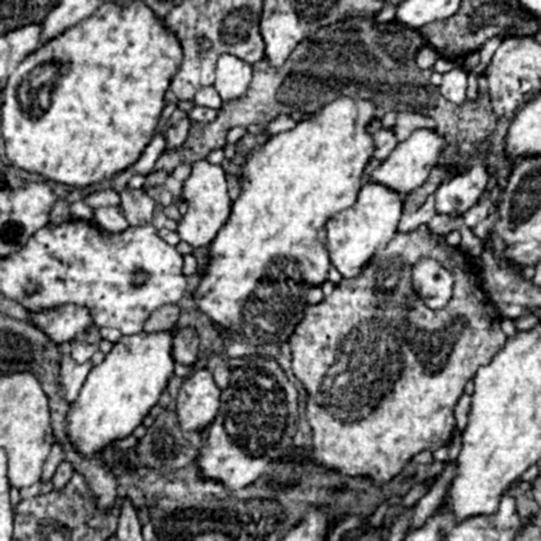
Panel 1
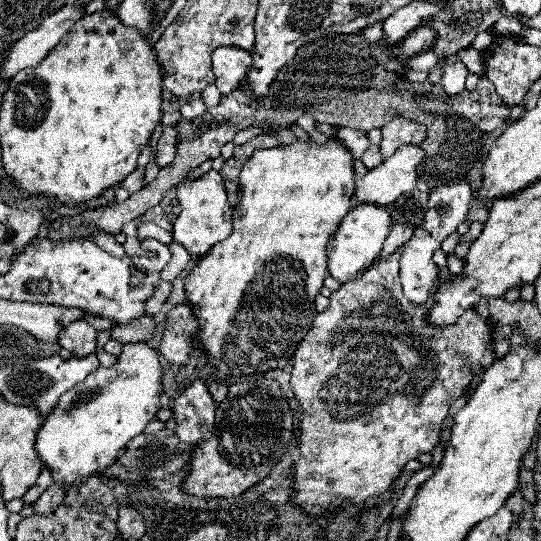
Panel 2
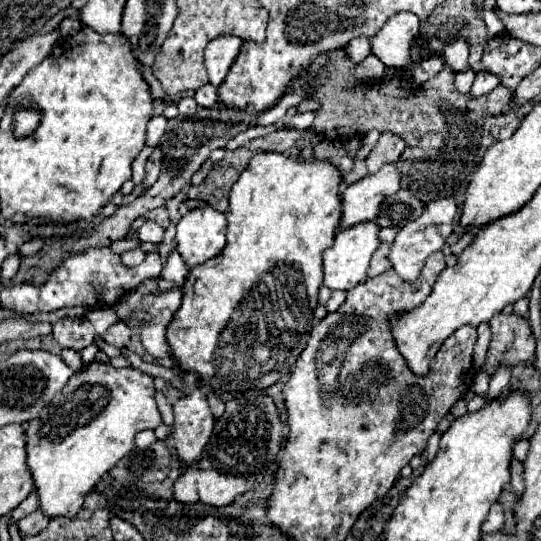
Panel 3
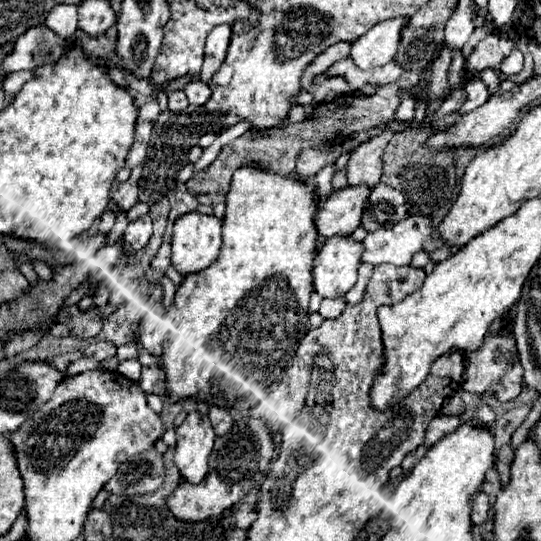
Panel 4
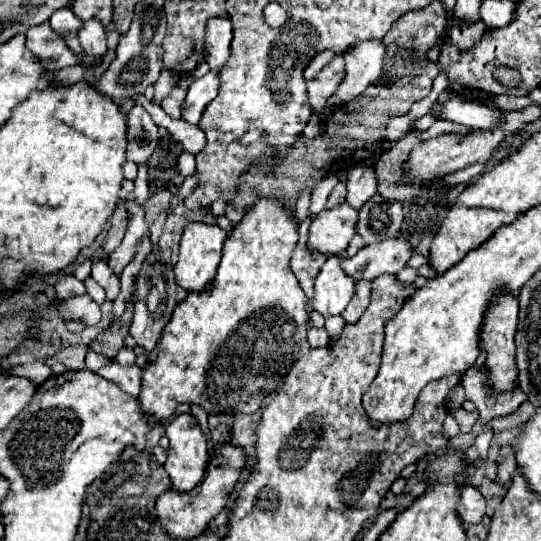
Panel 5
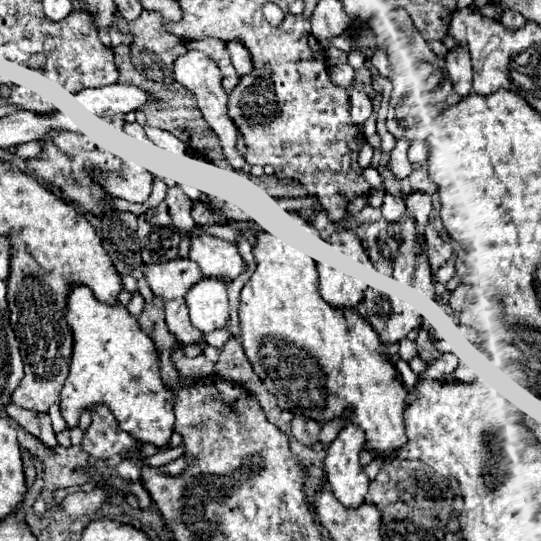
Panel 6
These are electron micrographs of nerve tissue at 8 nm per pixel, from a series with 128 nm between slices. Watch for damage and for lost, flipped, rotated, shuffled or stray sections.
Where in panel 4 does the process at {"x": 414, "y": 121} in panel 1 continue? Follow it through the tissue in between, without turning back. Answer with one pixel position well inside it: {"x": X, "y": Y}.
{"x": 366, "y": 165}

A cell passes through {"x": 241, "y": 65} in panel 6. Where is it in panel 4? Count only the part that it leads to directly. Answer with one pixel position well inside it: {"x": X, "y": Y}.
{"x": 342, "y": 50}

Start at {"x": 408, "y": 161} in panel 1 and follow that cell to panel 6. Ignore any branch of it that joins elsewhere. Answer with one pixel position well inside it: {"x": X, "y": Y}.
{"x": 218, "y": 258}

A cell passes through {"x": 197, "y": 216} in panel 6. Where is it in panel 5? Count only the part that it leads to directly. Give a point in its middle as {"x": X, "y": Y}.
{"x": 338, "y": 196}

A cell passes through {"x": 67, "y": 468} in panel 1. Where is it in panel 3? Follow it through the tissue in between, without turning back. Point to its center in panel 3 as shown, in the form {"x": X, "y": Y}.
{"x": 34, "y": 523}

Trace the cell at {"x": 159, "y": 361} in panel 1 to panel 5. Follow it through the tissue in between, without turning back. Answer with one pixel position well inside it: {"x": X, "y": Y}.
{"x": 75, "y": 429}

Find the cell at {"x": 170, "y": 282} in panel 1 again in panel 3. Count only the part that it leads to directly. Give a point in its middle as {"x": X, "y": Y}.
{"x": 96, "y": 280}

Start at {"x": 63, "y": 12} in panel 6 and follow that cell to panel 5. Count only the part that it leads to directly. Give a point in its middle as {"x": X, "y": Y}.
{"x": 495, "y": 13}

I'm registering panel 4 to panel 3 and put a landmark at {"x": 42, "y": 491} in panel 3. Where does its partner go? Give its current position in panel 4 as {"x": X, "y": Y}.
{"x": 47, "y": 495}

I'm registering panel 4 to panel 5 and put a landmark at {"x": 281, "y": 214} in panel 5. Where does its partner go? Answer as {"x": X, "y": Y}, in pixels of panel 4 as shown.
{"x": 276, "y": 210}

